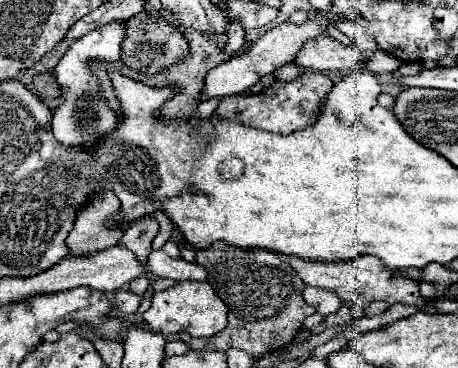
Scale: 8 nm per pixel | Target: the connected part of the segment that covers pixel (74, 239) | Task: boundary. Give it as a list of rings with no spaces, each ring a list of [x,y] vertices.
[[[112,191],[104,193],[104,197],[94,197],[80,213],[70,231],[66,245],[70,247],[72,255],[86,255],[94,251],[108,249],[118,243],[124,233],[124,227],[106,227],[106,217],[120,213],[120,201]]]

